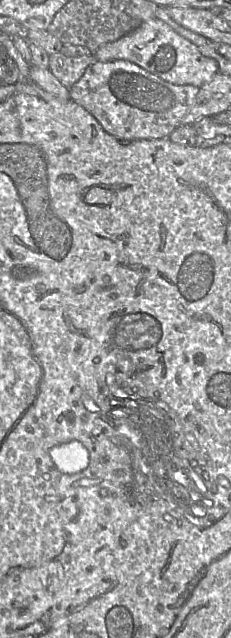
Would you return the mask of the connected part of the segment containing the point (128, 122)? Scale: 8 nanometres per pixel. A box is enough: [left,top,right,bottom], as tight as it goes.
[69,60,200,141]

